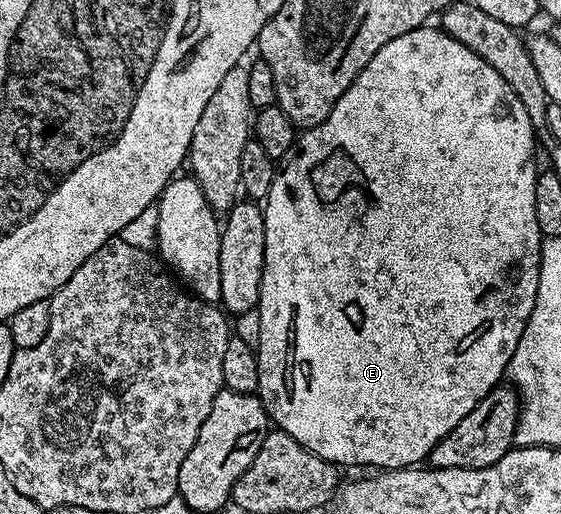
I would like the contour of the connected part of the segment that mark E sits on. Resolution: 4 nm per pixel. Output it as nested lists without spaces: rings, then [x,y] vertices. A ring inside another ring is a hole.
[[[431,24],[421,26],[413,32],[405,32],[405,36],[397,36],[397,40],[389,40],[389,44],[385,44],[381,48],[381,52],[377,52],[377,56],[373,56],[373,60],[369,60],[369,64],[365,64],[365,68],[359,73],[357,80],[353,80],[353,84],[349,84],[349,88],[341,96],[341,100],[337,100],[337,104],[333,104],[333,112],[329,112],[327,119],[321,124],[317,124],[312,130],[302,131],[298,135],[297,145],[293,151],[294,157],[286,163],[288,166],[284,170],[282,167],[278,171],[261,206],[265,220],[265,264],[261,276],[261,296],[257,307],[261,320],[257,347],[259,356],[257,393],[259,399],[263,401],[263,407],[267,409],[268,419],[278,429],[293,436],[293,440],[297,440],[297,444],[301,444],[309,452],[321,456],[327,462],[334,462],[340,468],[375,466],[371,468],[381,471],[418,467],[422,463],[419,461],[422,458],[424,461],[435,445],[445,436],[449,436],[449,432],[453,432],[453,428],[457,428],[457,424],[461,424],[461,420],[465,420],[465,416],[469,416],[469,412],[473,412],[473,408],[477,408],[479,401],[504,381],[509,360],[513,360],[513,352],[517,352],[517,340],[521,340],[521,332],[525,332],[525,324],[535,307],[541,248],[544,240],[537,228],[537,207],[535,206],[537,132],[531,126],[529,112],[525,112],[521,100],[517,100],[517,92],[513,92],[513,88],[509,88],[509,84],[505,84],[505,80],[501,76],[497,76],[497,72],[493,72],[493,68],[489,68],[489,64],[485,64],[485,60],[481,60],[481,56],[477,56],[477,52],[465,48],[465,44],[453,40],[453,36],[449,36],[441,28],[435,27],[434,30],[433,27],[434,25]]]

